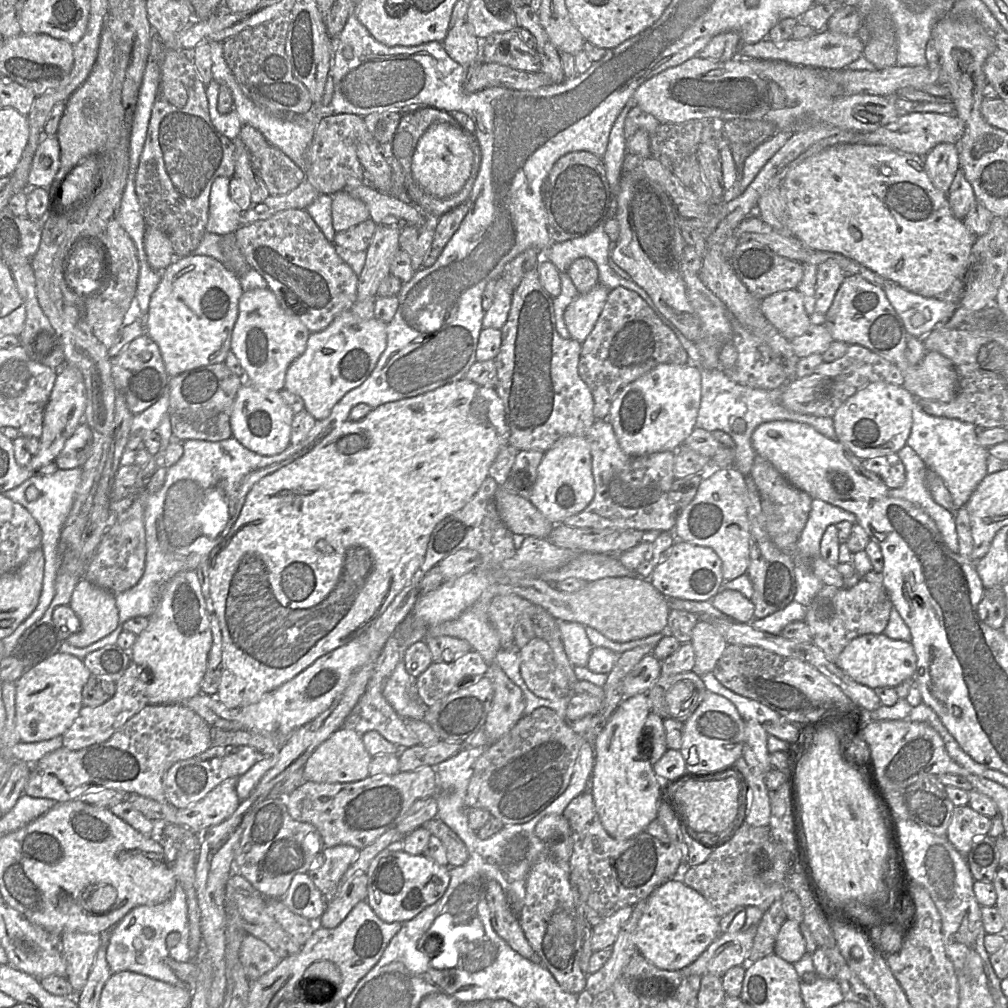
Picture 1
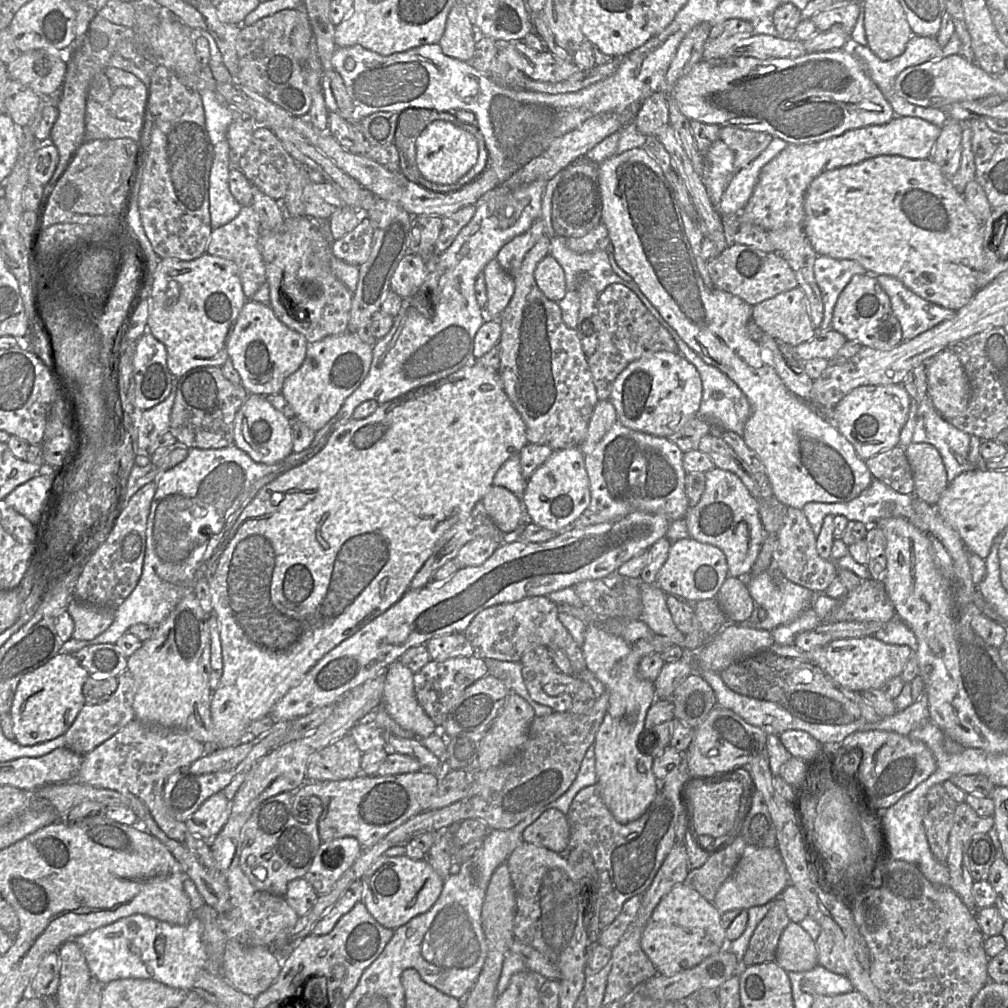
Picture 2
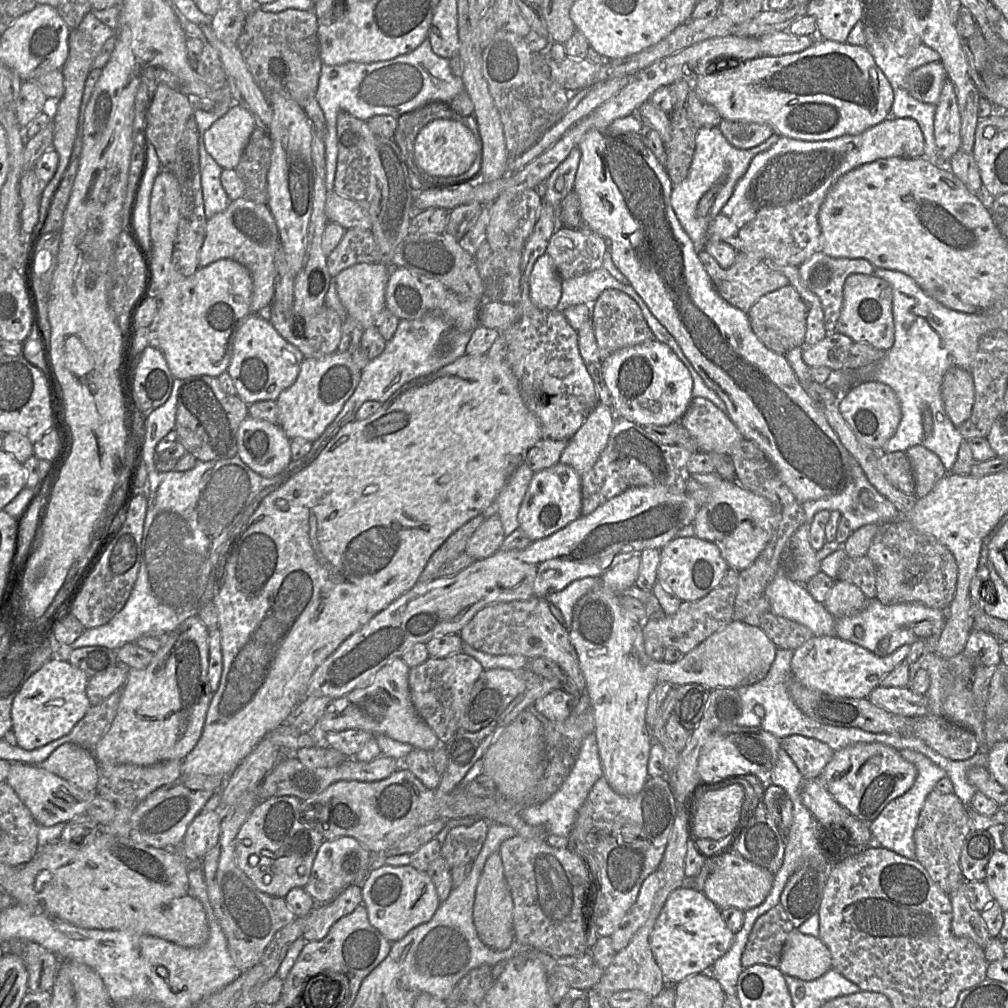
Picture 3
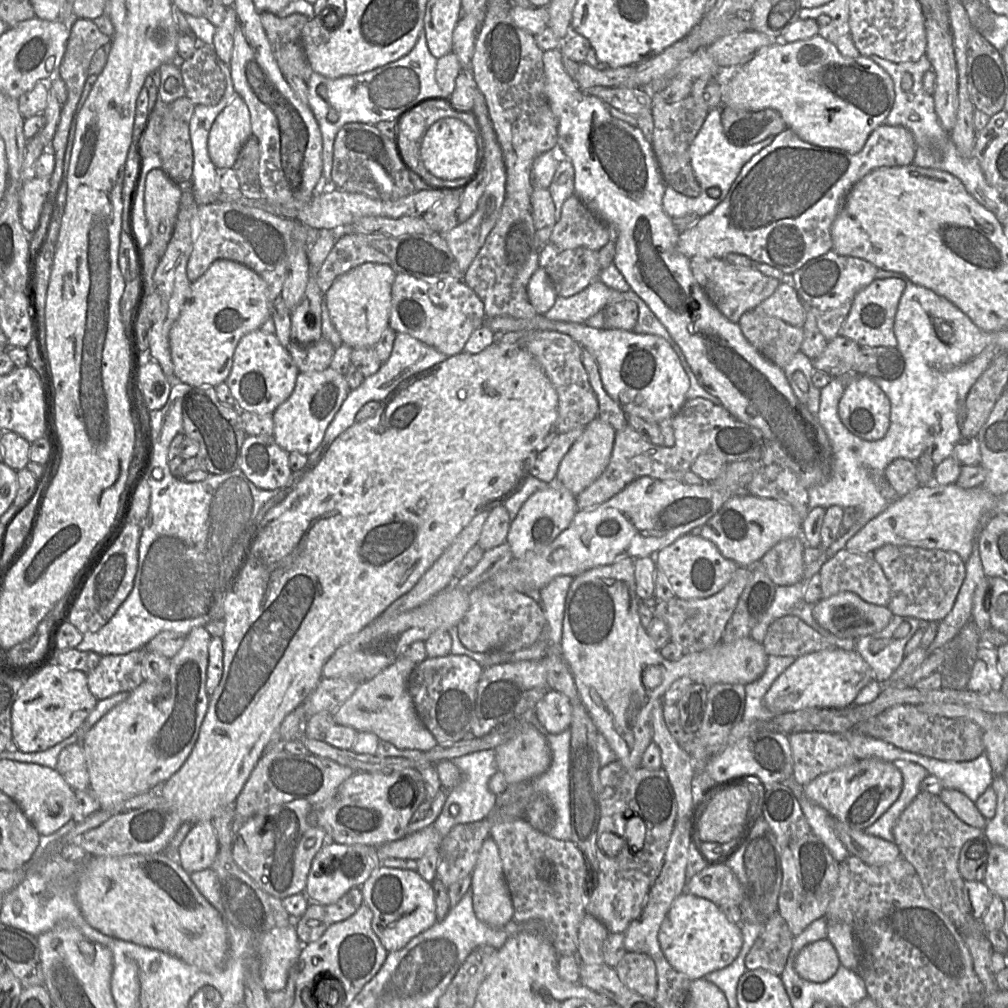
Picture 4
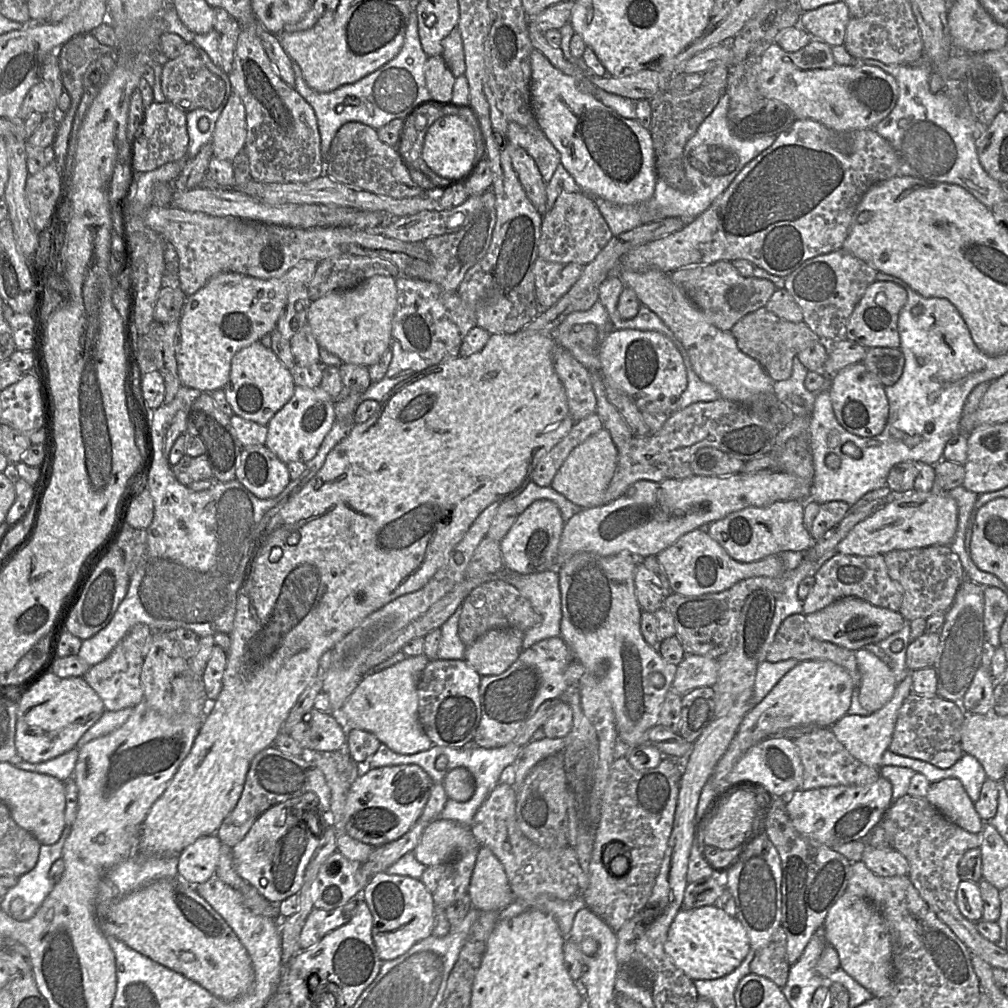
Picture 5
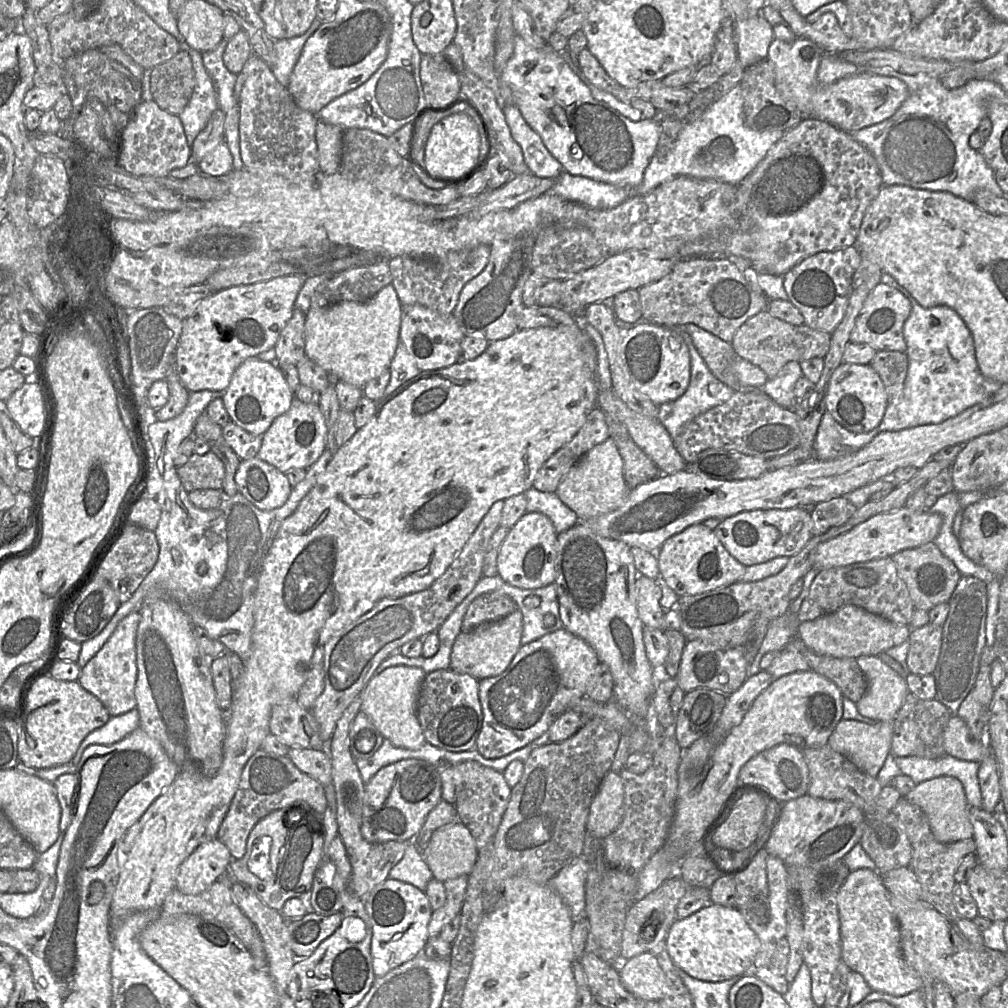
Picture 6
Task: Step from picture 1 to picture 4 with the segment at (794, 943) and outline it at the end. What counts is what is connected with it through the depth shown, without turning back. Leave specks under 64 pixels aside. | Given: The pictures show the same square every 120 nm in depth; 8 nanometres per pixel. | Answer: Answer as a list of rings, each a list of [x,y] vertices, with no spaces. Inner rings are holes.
[[[822,939],[802,948],[795,959],[794,968],[804,980],[823,983],[835,975],[840,964],[832,943]]]

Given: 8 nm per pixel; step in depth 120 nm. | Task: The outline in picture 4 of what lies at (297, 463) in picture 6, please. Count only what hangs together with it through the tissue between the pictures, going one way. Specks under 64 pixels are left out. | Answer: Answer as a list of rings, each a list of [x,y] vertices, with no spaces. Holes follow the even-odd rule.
[[[330,367],[320,372],[299,372],[292,394],[273,412],[275,442],[288,453],[314,452],[350,391],[345,376]]]

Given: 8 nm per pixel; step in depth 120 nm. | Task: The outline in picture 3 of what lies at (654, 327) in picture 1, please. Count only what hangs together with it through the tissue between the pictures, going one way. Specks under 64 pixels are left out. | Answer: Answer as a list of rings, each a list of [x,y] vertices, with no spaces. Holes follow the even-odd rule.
[[[605,290],[592,304],[591,317],[601,362],[620,349],[641,345],[655,339],[638,304],[619,290]]]

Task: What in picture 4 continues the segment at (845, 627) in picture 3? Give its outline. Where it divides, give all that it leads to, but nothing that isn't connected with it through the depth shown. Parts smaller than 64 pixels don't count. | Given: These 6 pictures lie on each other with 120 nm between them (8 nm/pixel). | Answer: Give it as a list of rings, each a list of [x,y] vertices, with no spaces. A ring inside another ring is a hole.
[[[893,615],[889,624],[882,631],[872,635],[857,638],[855,640],[855,650],[863,657],[863,659],[872,669],[874,673],[874,679],[879,682],[883,682],[893,674],[893,672],[900,666],[905,657],[904,649],[906,644],[920,628],[922,628],[922,620],[914,617]],[[902,623],[908,623],[910,625],[909,633],[903,638],[894,638],[893,635],[895,630]]]

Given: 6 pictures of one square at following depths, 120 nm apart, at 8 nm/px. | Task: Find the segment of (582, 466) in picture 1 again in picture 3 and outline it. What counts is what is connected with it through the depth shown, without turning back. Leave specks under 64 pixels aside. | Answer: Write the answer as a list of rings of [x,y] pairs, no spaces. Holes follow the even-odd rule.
[[[557,464],[534,472],[522,500],[518,522],[531,541],[548,537],[581,516],[581,475],[571,466]]]

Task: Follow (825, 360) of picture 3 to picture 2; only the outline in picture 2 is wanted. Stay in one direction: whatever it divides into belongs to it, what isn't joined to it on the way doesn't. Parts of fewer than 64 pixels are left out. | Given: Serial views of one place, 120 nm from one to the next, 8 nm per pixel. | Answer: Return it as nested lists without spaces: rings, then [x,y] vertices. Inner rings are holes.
[[[834,329],[817,330],[814,337],[796,346],[796,352],[804,361],[814,358],[833,360],[847,338]]]

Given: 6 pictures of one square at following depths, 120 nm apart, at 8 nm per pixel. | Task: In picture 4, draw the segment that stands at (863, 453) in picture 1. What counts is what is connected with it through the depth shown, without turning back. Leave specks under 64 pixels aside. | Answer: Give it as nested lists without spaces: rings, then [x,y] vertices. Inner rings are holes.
[[[851,373],[847,376],[845,390],[838,405],[838,413],[842,423],[854,435],[863,440],[876,441],[883,438],[890,427],[891,403],[873,378]]]

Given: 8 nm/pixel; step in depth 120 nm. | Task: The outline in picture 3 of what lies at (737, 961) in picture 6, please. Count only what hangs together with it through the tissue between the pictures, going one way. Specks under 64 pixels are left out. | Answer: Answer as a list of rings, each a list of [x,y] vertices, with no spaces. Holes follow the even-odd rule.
[[[679,887],[667,898],[649,936],[649,944],[667,986],[676,985],[692,975],[709,972],[714,963],[730,949],[734,937],[735,934],[722,918],[721,909],[702,892],[687,887]]]

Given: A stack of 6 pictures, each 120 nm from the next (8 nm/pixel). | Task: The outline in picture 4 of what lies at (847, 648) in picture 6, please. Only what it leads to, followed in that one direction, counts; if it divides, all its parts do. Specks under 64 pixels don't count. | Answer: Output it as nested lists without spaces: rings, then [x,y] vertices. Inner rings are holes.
[[[846,591],[821,599],[813,605],[812,615],[822,628],[832,634],[840,638],[857,639],[882,631],[894,614],[887,606],[868,603],[856,593]]]

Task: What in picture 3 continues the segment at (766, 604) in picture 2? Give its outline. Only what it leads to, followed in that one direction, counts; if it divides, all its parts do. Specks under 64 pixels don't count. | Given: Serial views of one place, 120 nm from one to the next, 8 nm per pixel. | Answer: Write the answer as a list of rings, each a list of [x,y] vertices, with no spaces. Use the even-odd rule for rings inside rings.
[[[777,573],[764,596],[770,603],[770,612],[806,626],[814,636],[836,636],[835,618],[824,604],[811,596],[805,584],[791,580],[786,573]]]

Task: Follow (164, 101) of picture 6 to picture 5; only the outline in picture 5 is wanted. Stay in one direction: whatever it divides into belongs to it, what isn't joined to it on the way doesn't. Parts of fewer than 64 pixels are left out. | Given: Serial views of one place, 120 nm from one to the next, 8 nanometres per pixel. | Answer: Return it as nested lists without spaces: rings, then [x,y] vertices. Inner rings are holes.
[[[194,41],[186,43],[182,53],[168,60],[162,69],[161,89],[166,100],[185,113],[197,108],[216,110],[226,92],[225,82],[206,67],[200,56],[200,50],[201,48]]]

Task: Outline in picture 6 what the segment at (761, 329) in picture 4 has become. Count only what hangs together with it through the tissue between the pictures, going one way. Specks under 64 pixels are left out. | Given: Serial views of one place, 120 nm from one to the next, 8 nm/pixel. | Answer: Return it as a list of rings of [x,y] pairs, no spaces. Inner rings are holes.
[[[763,310],[747,319],[735,332],[731,344],[737,355],[761,368],[769,378],[776,377],[789,361],[801,362],[814,357],[824,358],[830,348],[831,334],[810,328],[806,324],[792,325]]]

